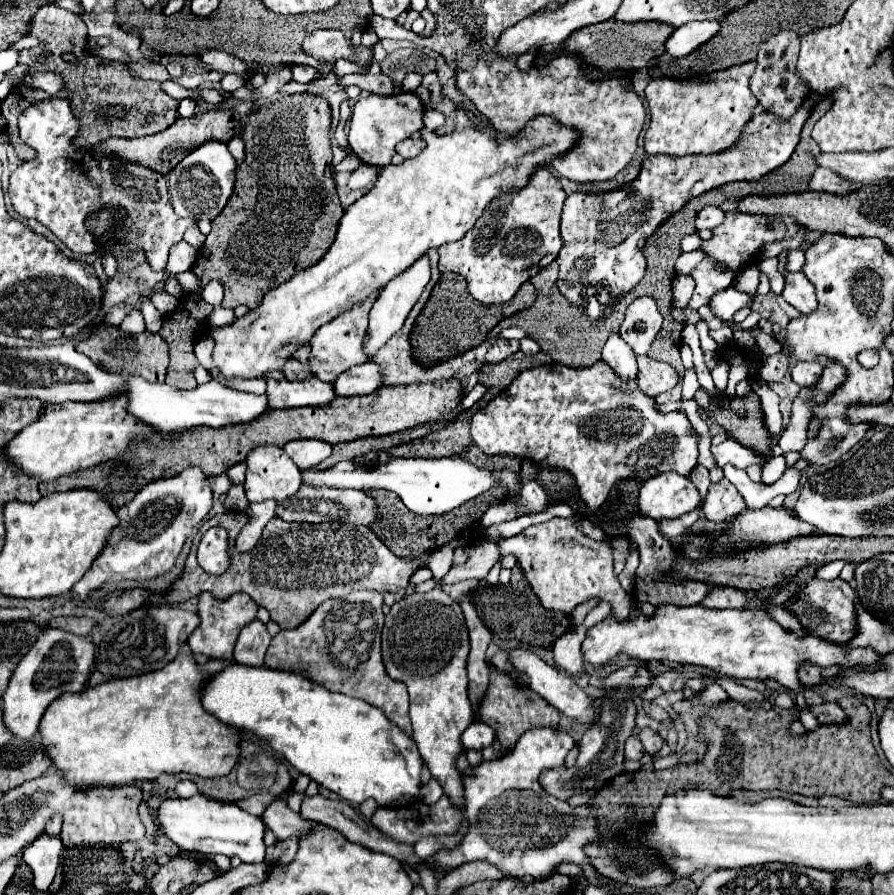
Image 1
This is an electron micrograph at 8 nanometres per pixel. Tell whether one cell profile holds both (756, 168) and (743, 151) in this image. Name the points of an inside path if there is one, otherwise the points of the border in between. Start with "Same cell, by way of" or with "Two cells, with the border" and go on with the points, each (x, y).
Same cell, by way of (754, 157)

